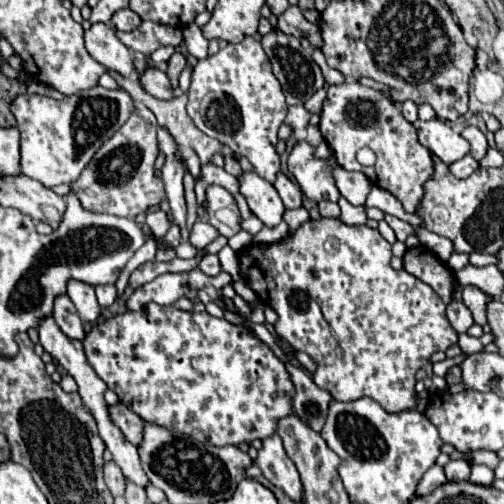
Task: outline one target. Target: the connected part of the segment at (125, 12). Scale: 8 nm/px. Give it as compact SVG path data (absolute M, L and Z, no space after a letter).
M123 8L121 12L115 12L115 14L113 14L111 22L113 22L119 30L129 32L129 30L135 30L135 28L141 24L141 18L139 18L131 8Z

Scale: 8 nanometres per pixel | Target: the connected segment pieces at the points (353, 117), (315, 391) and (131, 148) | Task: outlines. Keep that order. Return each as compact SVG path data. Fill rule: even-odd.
M355 80L329 86L319 128L339 166L363 172L375 186L391 192L407 212L419 210L421 196L425 196L425 180L433 178L433 158L429 150L419 144L415 126L403 118L399 106L383 92L365 88ZM359 148L371 148L375 152L375 166L365 168L357 162L355 154Z
M267 334L265 340L273 352L277 352L277 356L285 362L285 366L289 368L291 380L295 384L295 396L293 396L293 414L301 416L301 420L305 420L305 424L309 424L309 428L313 428L317 434L321 434L321 428L325 426L325 416L331 404L331 394L321 390L313 378L299 366L293 366L285 354L281 352L281 348L275 344L275 340Z
M137 104L131 118L95 152L93 160L85 166L85 172L71 184L71 194L81 200L83 208L135 218L167 200L163 180L155 176L155 160L159 154L155 132L157 120L153 112L143 104Z

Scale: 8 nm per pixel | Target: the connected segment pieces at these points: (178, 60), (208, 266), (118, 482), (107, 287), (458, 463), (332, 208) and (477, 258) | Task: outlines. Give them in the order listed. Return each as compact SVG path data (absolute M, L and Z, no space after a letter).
M175 52L173 56L171 56L171 60L169 60L169 70L167 70L167 74L169 74L169 80L171 80L171 84L173 84L173 88L175 88L175 92L179 92L179 74L181 74L181 70L187 66L187 58L183 56L183 54L179 54L179 52Z
M205 254L201 258L201 264L199 264L199 270L205 272L207 276L217 276L221 272L221 266L219 266L219 260L215 254Z
M107 462L103 472L105 472L105 484L111 490L111 494L123 496L125 494L125 478L121 474L121 468L115 462Z
M99 284L99 286L95 286L95 294L97 294L97 300L101 306L111 306L117 296L117 288L115 288L115 284L103 284L103 286Z
M451 460L447 466L445 466L445 476L447 480L469 480L469 474L471 474L471 466L465 462L465 460Z
M319 202L319 212L323 218L339 218L341 210L339 210L339 204L333 204L333 202Z
M473 252L471 254L471 258L469 258L469 262L473 264L473 266L489 266L489 264L499 264L499 258L495 258L495 256L489 256L489 254L479 254L479 252Z

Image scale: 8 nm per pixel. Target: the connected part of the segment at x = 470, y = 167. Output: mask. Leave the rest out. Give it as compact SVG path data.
M467 154L465 158L461 158L461 160L457 160L457 162L453 162L453 164L449 166L449 170L451 170L457 178L469 178L477 168L479 168L479 162L473 160L471 154Z

